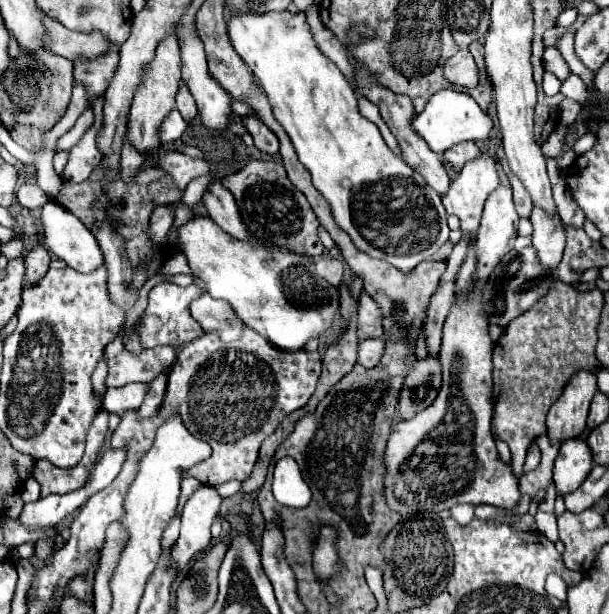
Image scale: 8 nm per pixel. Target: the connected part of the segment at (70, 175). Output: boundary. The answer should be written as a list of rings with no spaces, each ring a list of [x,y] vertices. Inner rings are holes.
[[[95,99],[91,103],[93,111],[95,111],[95,123],[91,125],[91,129],[83,135],[83,139],[69,151],[69,163],[63,171],[63,179],[67,181],[85,181],[89,179],[91,171],[101,163],[103,155],[97,147],[97,135],[103,129],[103,99]]]

